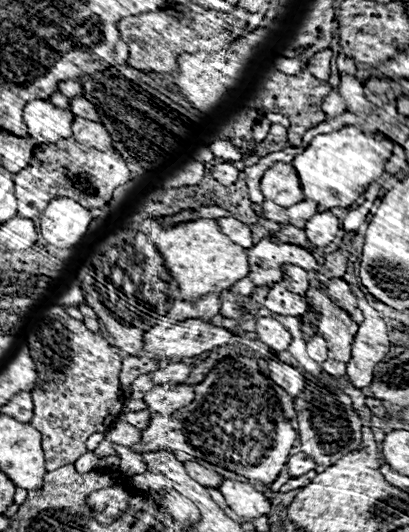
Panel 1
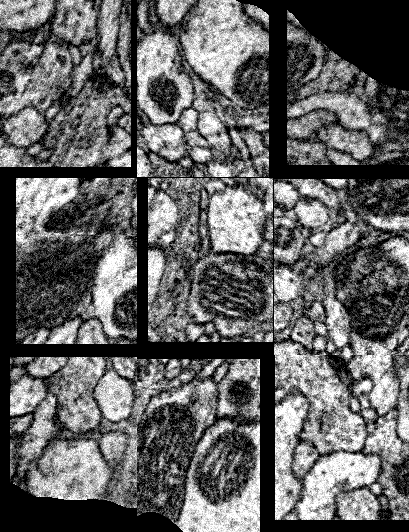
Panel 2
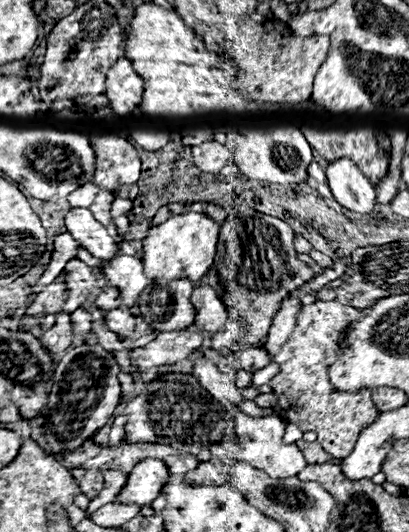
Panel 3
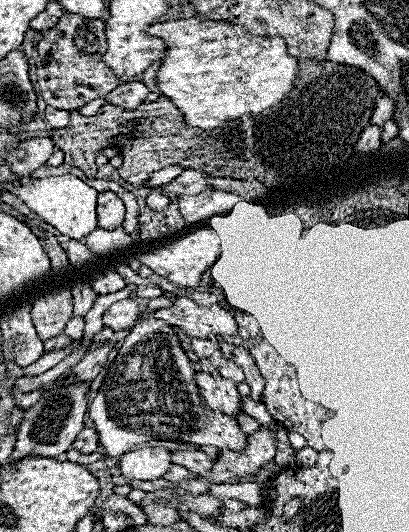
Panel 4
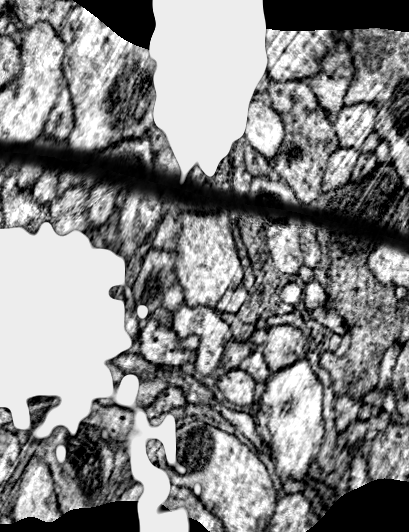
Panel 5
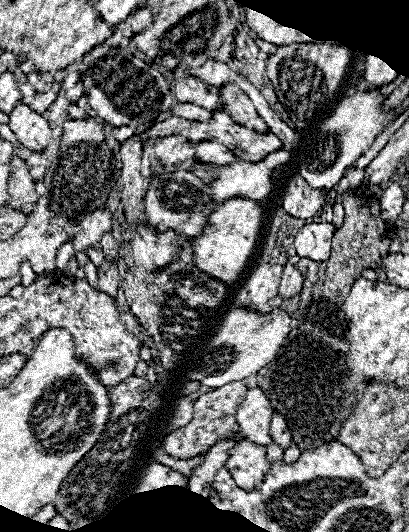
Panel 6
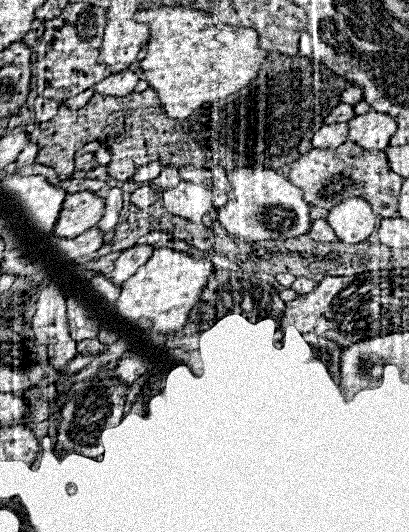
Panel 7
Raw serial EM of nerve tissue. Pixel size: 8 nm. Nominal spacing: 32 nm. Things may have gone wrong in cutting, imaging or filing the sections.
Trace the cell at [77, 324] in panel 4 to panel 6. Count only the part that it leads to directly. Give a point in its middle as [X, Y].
[195, 113]

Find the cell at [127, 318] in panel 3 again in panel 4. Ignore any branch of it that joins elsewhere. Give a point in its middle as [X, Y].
[122, 315]

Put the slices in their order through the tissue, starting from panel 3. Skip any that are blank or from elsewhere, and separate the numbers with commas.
3, 6, 2, 5, 1, 7, 4

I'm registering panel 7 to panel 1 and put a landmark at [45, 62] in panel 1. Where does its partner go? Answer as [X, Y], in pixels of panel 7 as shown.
[374, 76]

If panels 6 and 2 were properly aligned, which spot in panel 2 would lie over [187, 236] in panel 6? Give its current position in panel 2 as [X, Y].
[267, 242]

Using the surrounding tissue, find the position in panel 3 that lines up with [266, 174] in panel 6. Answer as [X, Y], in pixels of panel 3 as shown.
[109, 262]

